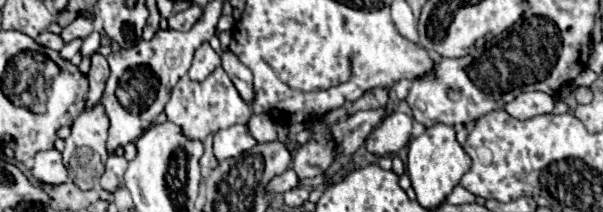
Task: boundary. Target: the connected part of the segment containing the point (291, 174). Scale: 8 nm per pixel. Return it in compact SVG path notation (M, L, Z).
M288 168L284 174L274 176L274 178L266 184L264 190L266 190L268 194L272 194L272 192L280 192L280 194L284 194L284 192L296 188L296 186L298 186L298 176L296 176L296 172L294 172L292 168Z

